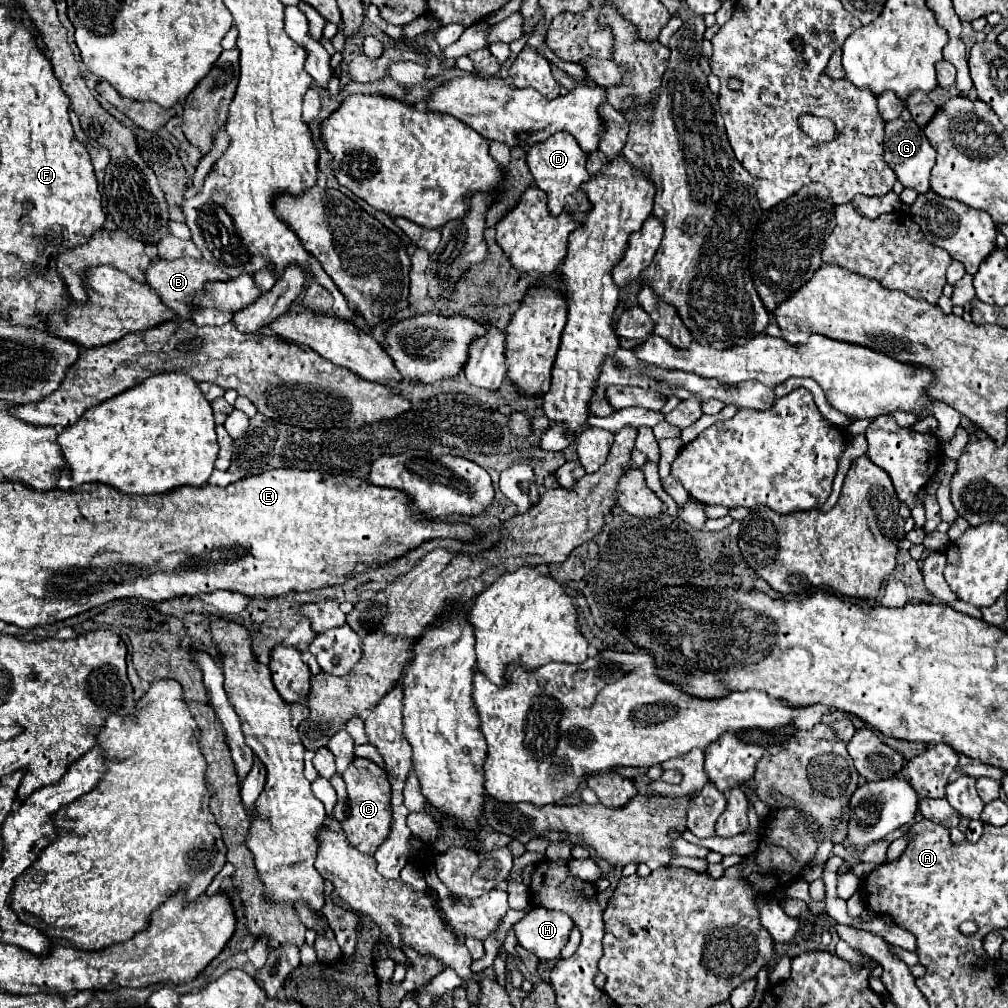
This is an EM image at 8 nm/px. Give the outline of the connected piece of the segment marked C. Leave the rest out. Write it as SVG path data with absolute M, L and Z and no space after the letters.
M354 758L342 774L348 788L348 816L342 820L342 828L350 846L364 854L374 854L378 846L388 838L392 828L392 806L390 806L390 782L386 772L372 760Z

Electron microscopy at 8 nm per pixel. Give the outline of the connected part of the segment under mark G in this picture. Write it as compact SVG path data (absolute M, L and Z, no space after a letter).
M902 118L886 124L886 164L896 172L898 180L906 186L916 190L918 194L930 190L930 172L936 162L936 150L930 146L924 130L916 122L904 122Z

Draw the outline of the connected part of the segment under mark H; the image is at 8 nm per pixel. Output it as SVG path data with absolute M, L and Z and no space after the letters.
M536 906L520 922L514 924L518 944L540 960L558 960L560 950L566 946L572 918L560 910Z

